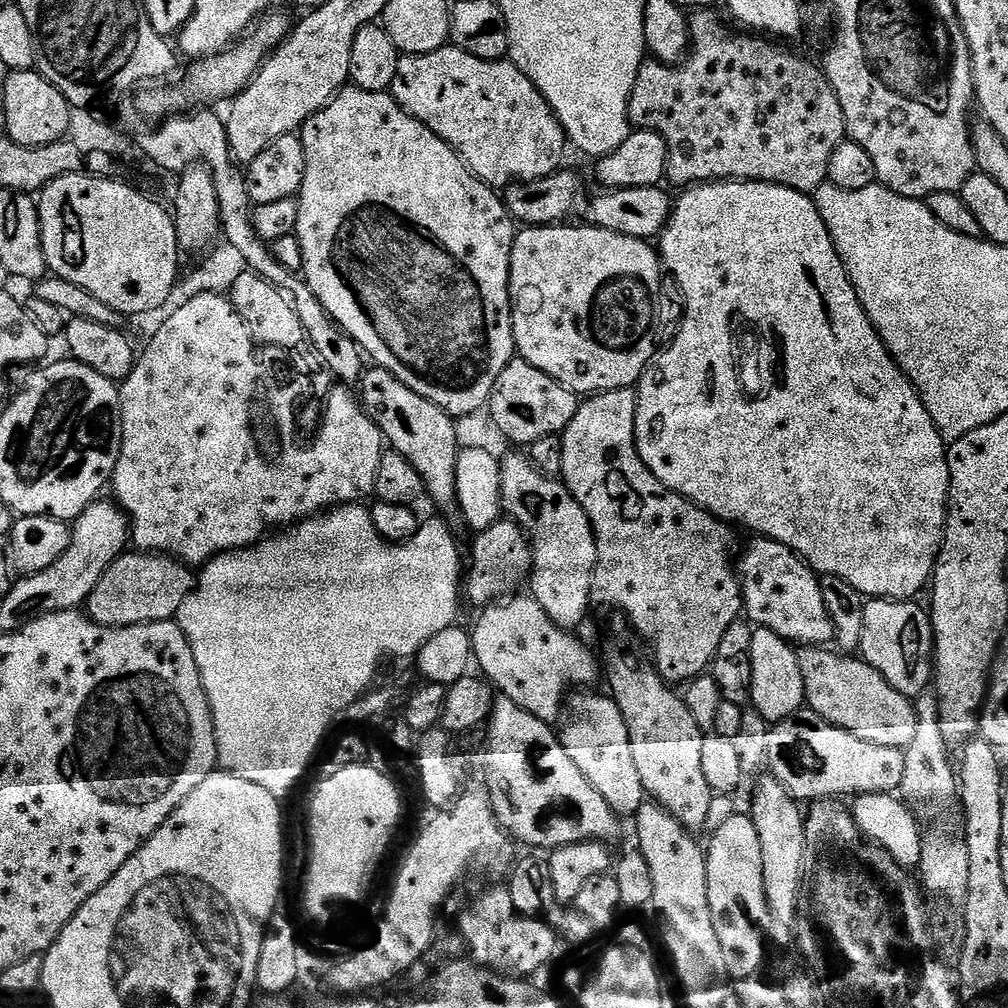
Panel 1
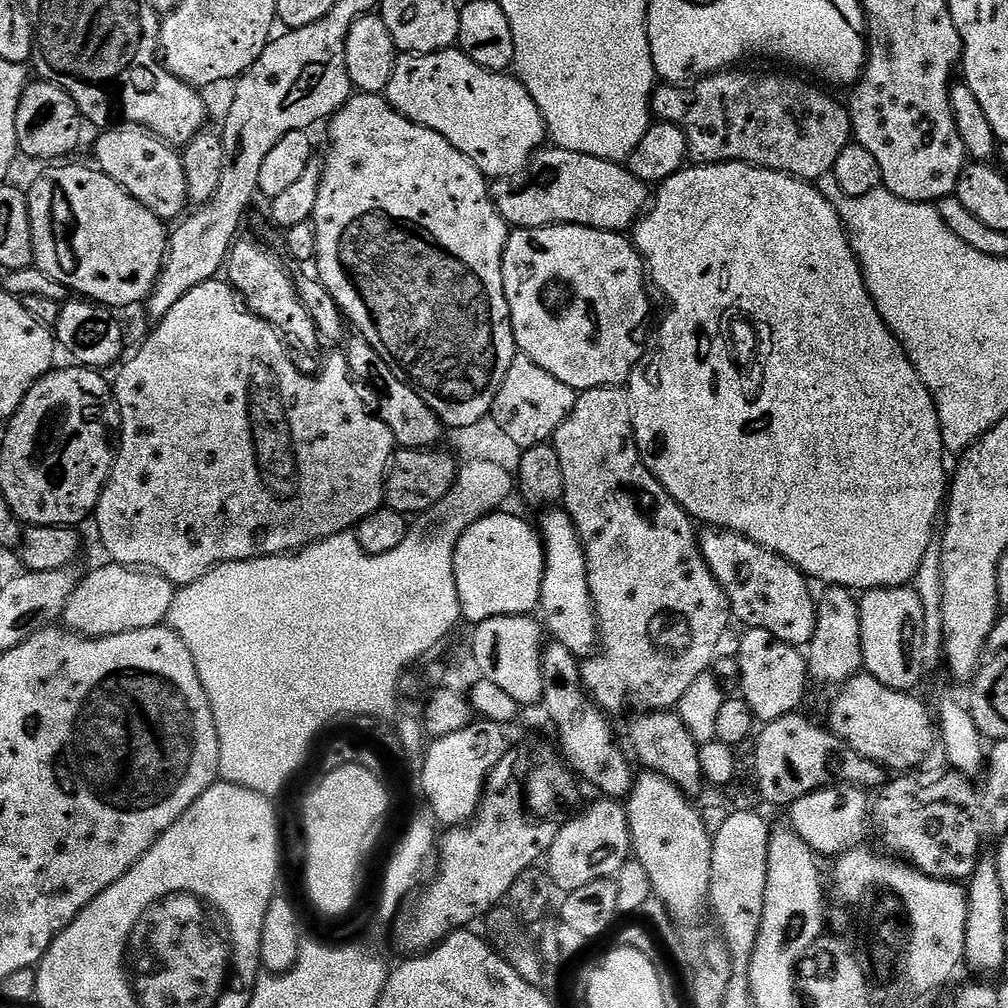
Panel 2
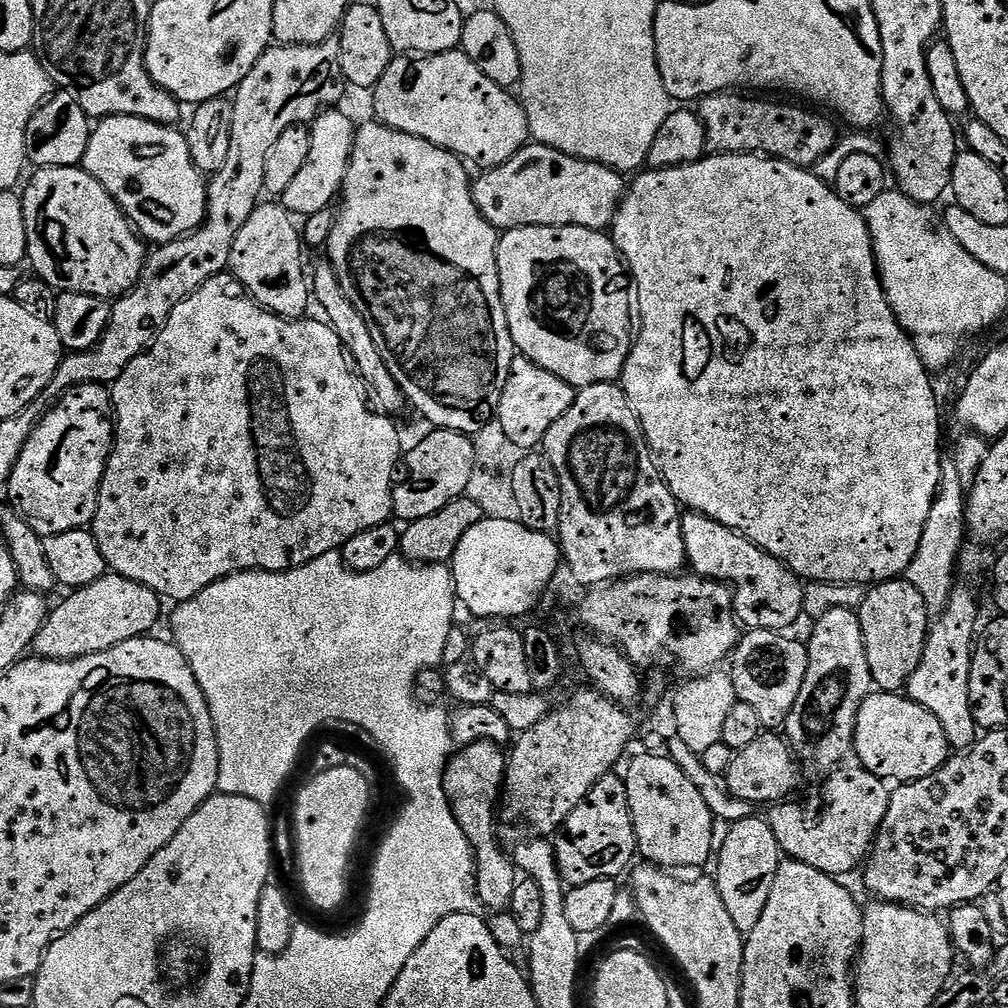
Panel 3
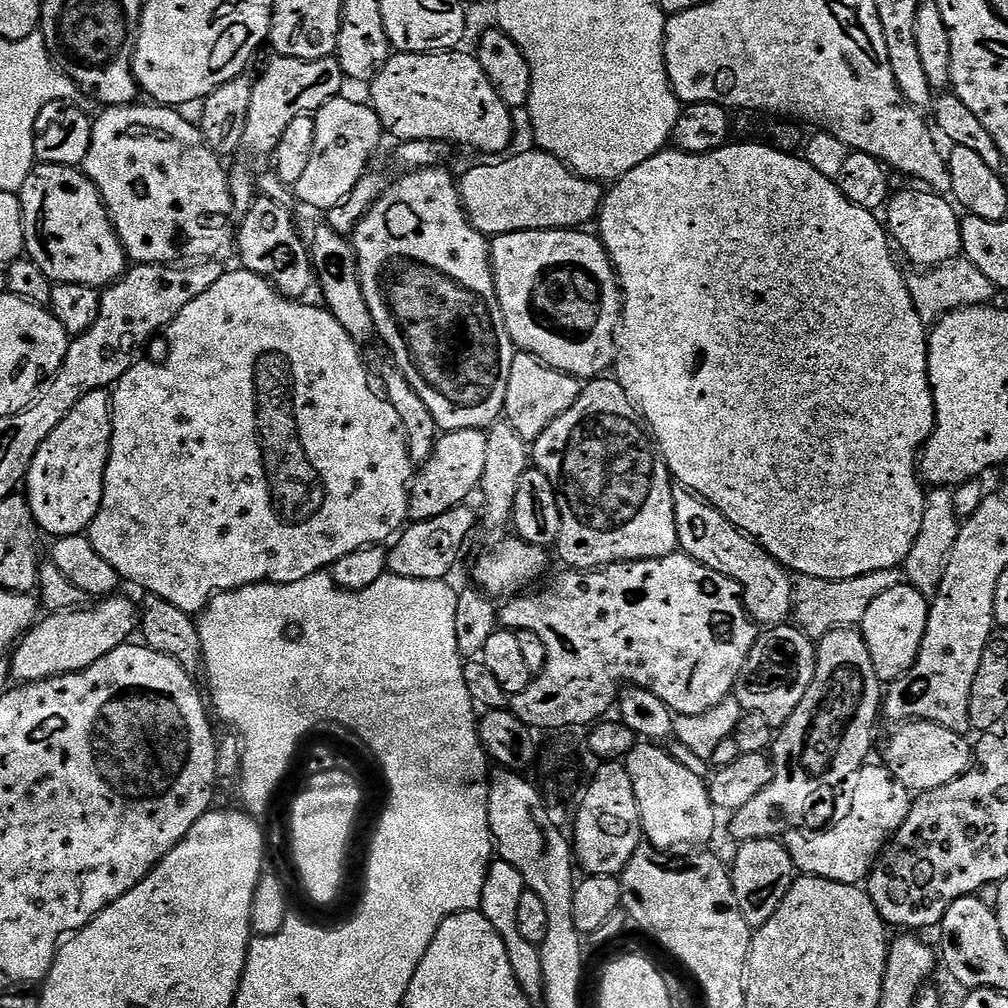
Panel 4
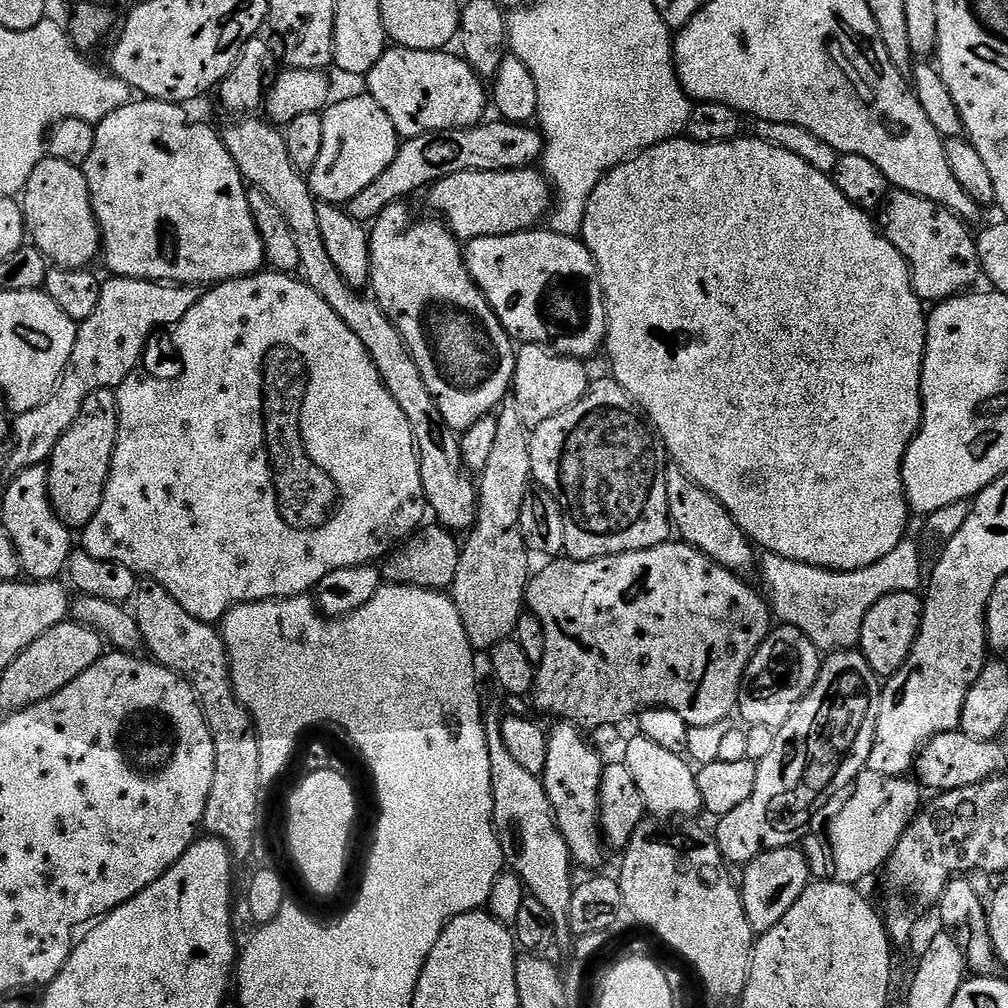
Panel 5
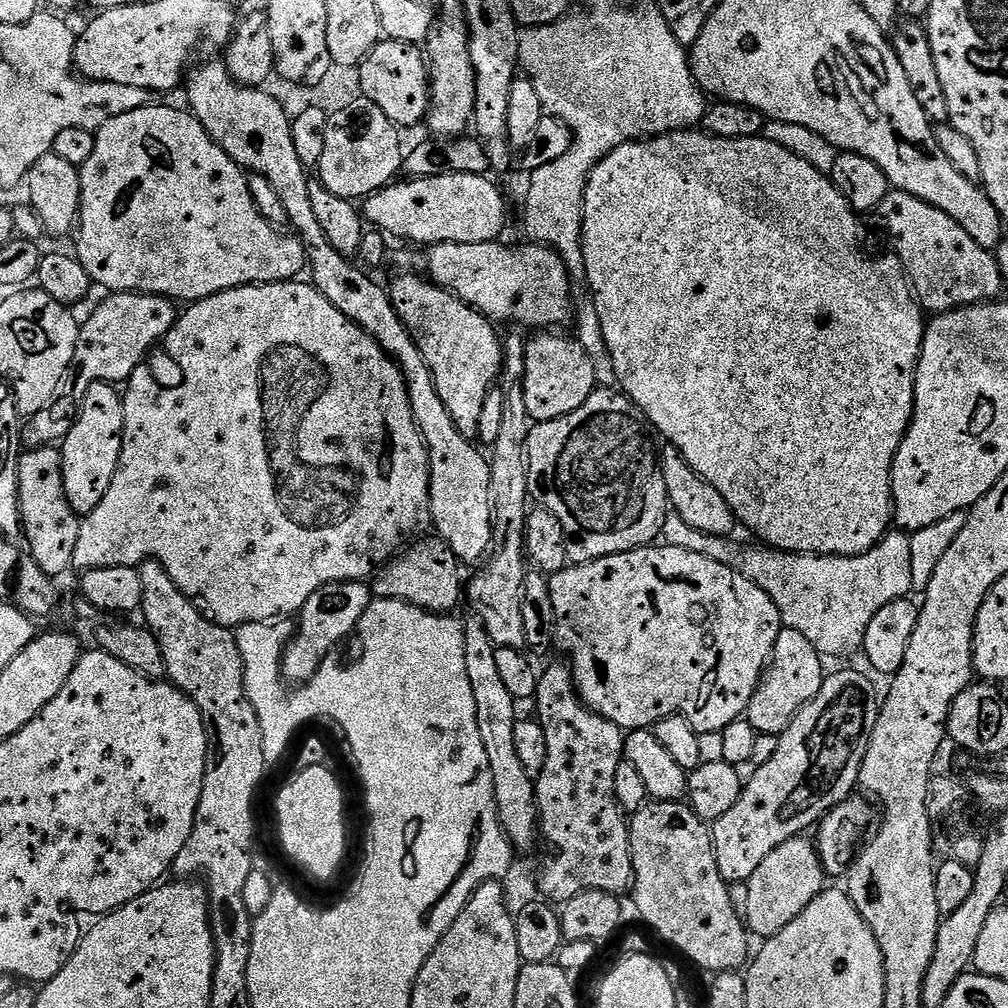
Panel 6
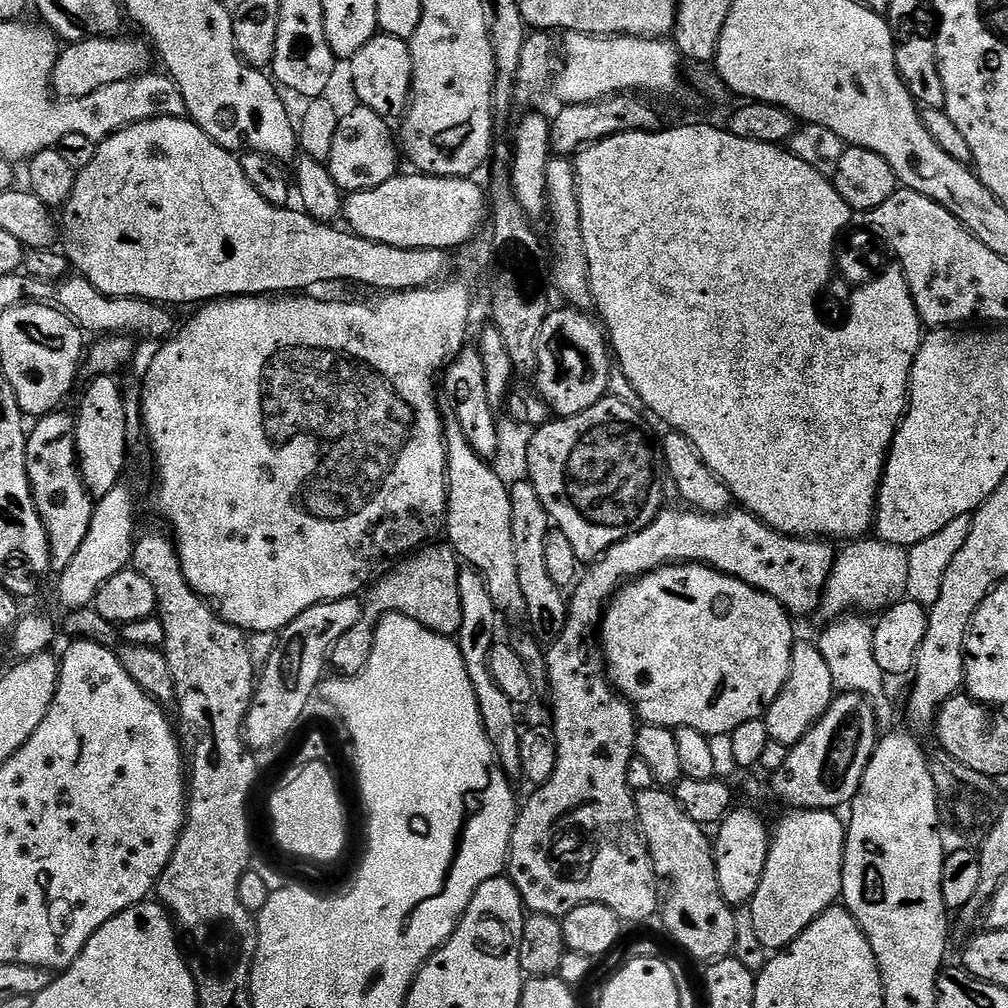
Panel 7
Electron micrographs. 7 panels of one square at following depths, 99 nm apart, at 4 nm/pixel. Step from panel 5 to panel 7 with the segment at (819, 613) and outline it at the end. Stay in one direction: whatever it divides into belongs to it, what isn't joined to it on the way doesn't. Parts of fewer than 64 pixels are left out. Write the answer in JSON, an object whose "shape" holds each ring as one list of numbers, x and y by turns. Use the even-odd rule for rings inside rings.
{"shape":[[860,538,845,548,837,555,824,588,823,611,826,610,830,616,839,615,843,610,880,612,907,595,909,556,905,547,890,545,879,538]]}

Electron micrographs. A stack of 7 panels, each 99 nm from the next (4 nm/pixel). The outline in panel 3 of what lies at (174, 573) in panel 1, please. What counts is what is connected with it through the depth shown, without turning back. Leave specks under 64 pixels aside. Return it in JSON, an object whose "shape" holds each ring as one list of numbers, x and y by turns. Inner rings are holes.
{"shape":[[106,574,90,586,67,593,60,605,49,611,42,630,38,630,34,652,41,659,73,660,76,657,110,650,127,640,147,636,160,620,162,597,145,584,125,576]]}

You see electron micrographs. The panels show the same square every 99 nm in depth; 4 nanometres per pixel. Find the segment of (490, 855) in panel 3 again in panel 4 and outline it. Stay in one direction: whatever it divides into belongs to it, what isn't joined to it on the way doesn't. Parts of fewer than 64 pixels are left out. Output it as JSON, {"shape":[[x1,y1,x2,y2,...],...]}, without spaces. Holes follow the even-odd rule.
{"shape":[[496,858,488,868,486,874,486,886,482,886,482,902,478,911,498,930,502,942,506,942,506,958,510,958,510,970,514,970,514,978,529,1000,533,1002,543,1001,544,975,542,974,542,958,537,945,526,942,522,934,518,934,518,905,525,891,524,879,514,866,510,866,505,860]]}

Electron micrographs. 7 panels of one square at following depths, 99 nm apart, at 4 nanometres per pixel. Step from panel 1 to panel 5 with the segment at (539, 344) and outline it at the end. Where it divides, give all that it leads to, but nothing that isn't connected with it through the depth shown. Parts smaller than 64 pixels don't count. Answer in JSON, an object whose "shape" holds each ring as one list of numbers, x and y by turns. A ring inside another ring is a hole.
{"shape":[[551,230,540,231,474,238,467,241,463,249,464,263,513,341,541,344,559,356,573,356,575,360,587,361,588,356,605,347,608,338,608,303,600,271,583,239,563,236]]}

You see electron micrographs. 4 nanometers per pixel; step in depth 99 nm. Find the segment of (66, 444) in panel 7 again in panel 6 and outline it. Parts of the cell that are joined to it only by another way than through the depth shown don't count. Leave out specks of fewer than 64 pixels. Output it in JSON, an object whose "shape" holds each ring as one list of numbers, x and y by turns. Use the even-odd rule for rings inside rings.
{"shape":[[59,447,28,448,16,464,16,477,18,478,22,536,23,539,28,539,28,544,32,547,30,558,45,574,53,578,60,578,64,571,69,571,72,568,74,546,78,546,78,538,80,537,81,517,76,515,76,511,73,510,66,498,66,490,62,482,62,458]]}

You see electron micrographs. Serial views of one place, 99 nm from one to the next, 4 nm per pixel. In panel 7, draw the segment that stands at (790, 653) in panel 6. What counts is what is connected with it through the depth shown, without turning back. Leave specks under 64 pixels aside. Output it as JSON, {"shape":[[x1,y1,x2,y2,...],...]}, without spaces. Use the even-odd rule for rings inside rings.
{"shape":[[815,643,793,644,790,674,778,698,774,698,774,702,762,717,768,731,768,738,789,746,797,744,820,721,822,714,826,714,826,710,832,705,836,691,837,687,832,680,830,666,826,666,826,658,822,658,819,647]]}

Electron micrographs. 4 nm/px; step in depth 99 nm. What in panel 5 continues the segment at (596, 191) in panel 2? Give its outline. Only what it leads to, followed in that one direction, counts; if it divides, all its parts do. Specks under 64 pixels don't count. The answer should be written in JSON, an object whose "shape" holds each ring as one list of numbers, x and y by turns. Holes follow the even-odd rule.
{"shape":[[535,167,506,170,505,172,463,172,450,174,450,178,442,178,431,185,427,193,428,204,435,215,452,229,456,239,467,242,483,236,509,236,515,232,527,232,535,229,536,224,549,215,554,204,554,189,543,171]]}

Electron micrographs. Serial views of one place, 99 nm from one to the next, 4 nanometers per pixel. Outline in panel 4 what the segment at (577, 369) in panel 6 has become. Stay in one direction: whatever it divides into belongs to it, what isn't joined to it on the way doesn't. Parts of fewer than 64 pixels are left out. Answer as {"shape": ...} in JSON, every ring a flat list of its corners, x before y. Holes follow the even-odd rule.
{"shape":[[517,351,514,362,510,362,510,382,506,382,506,402,504,403,503,419,514,430,518,430,518,438,525,442,534,442,574,402,580,397,581,381,575,376,554,370,548,364,543,364,539,358,529,352]]}

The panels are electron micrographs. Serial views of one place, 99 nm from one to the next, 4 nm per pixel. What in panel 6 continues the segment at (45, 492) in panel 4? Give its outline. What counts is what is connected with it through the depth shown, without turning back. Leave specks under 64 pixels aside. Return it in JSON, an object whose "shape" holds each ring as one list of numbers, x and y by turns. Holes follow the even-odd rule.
{"shape":[[92,384,80,399,80,413,70,434,66,434,59,445,66,498,77,516,90,515,94,506,106,498,106,490,110,490,110,482,114,482,114,470,118,470,123,433,124,402,121,393,111,384]]}

